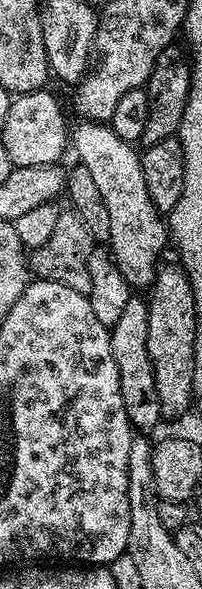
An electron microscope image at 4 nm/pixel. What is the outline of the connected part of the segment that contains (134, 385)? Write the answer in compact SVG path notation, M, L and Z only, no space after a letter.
M133 296L126 300L126 309L118 324L110 327L112 355L118 364L118 380L122 404L126 404L128 425L136 432L148 432L162 422L162 404L158 400L158 384L154 384L154 368L148 347L148 304L143 297Z

